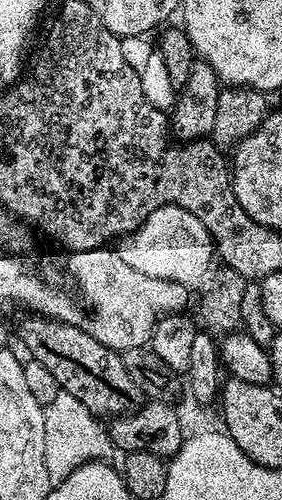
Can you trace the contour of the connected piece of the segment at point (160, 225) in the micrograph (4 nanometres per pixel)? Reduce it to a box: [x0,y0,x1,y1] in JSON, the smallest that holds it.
[116,206,216,288]

